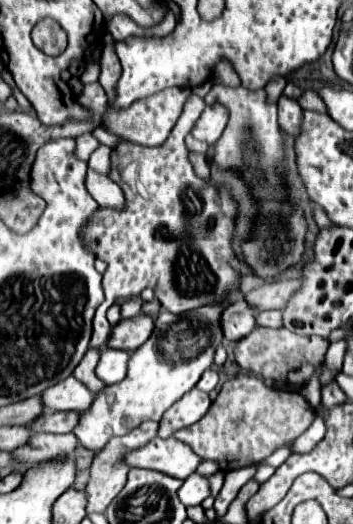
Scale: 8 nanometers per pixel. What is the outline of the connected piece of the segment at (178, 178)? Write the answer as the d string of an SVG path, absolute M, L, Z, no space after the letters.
M191 93L165 145L143 147L119 141L111 149L109 177L121 187L125 207L119 217L113 217L109 207L95 209L85 229L81 229L85 249L107 263L103 275L105 301L93 317L93 349L101 349L111 333L105 311L115 301L139 297L145 287L155 291L155 297L167 311L181 315L201 305L215 305L221 297L233 295L241 285L243 273L231 267L235 259L231 237L235 235L237 203L227 187L215 187L211 179L195 175L183 151L181 135L185 125L193 125L203 109L203 97Z

